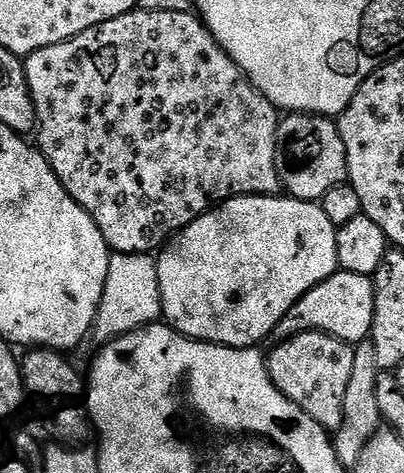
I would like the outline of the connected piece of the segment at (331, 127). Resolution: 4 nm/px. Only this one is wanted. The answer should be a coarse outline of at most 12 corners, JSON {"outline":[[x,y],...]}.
{"outline":[[287,114],[275,132],[282,191],[322,201],[347,180],[334,119]]}

